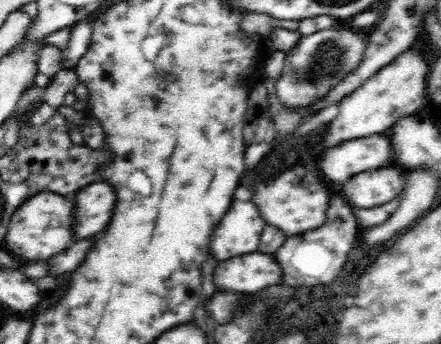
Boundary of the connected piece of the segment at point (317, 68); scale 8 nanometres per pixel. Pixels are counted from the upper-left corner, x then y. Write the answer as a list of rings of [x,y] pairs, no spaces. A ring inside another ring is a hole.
[[[335,25],[328,30],[302,35],[299,42],[285,52],[283,73],[275,82],[278,97],[290,107],[309,105],[360,62],[365,42],[364,37],[354,33],[354,29],[352,33],[349,27],[342,30]]]

